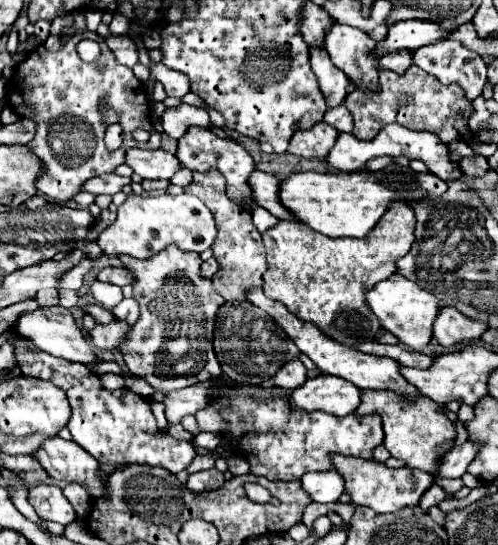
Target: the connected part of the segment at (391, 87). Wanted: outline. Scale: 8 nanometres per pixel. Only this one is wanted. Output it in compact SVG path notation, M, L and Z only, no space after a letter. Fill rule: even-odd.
M412 64L408 72L404 72L404 76L396 76L396 72L388 72L386 68L380 68L378 88L380 90L376 92L364 92L364 88L354 88L352 92L348 92L344 100L344 106L354 116L352 134L358 140L372 140L386 124L396 122L410 130L432 132L442 140L442 144L448 146L450 142L462 138L460 132L456 132L454 128L456 120L460 116L468 120L474 112L472 104L464 96L464 90L458 84L448 84L448 86L440 84L440 80L436 80L432 74L424 72L422 68L416 68L416 64Z

